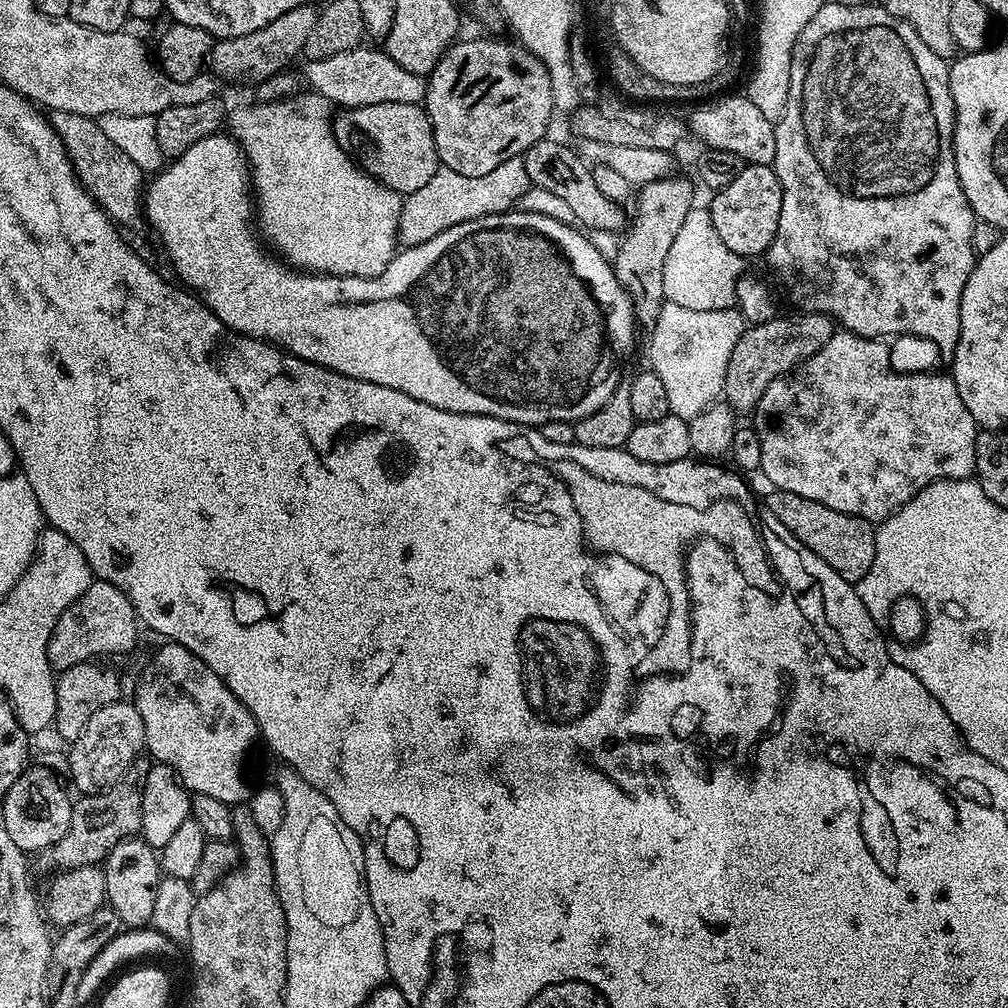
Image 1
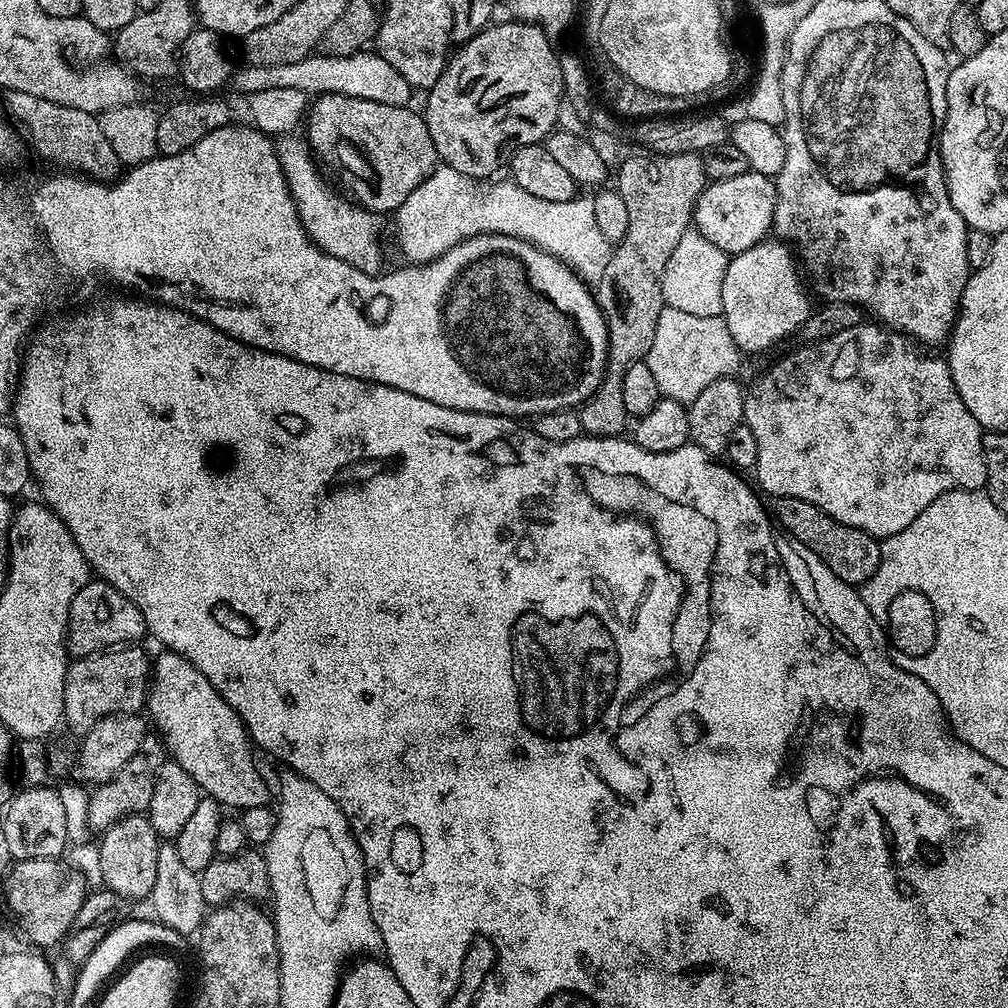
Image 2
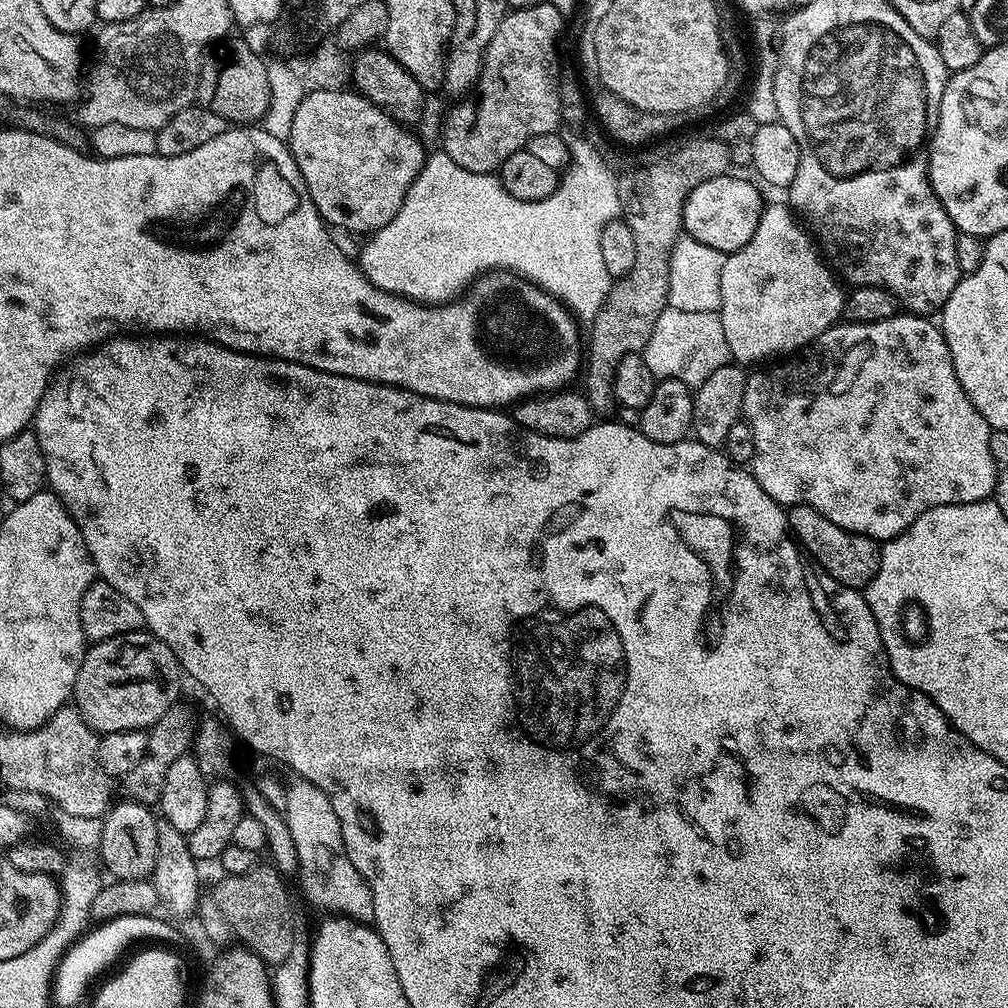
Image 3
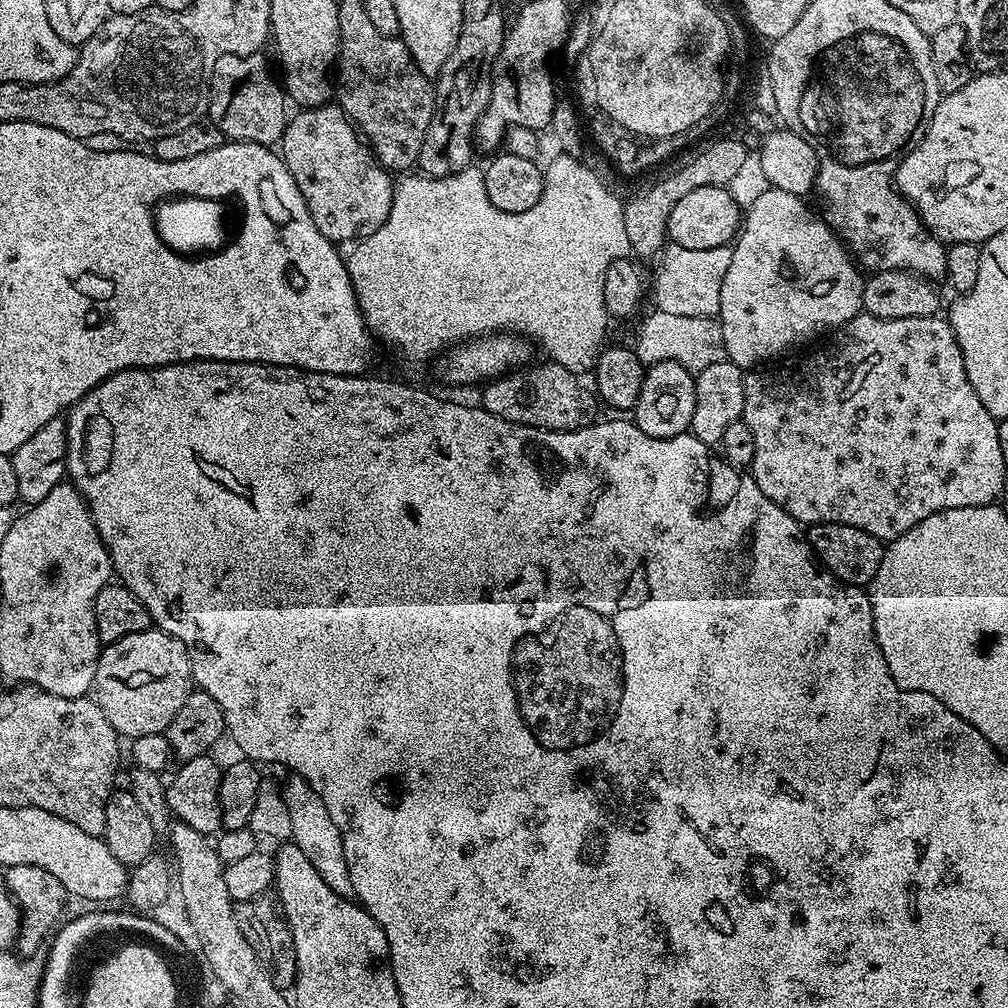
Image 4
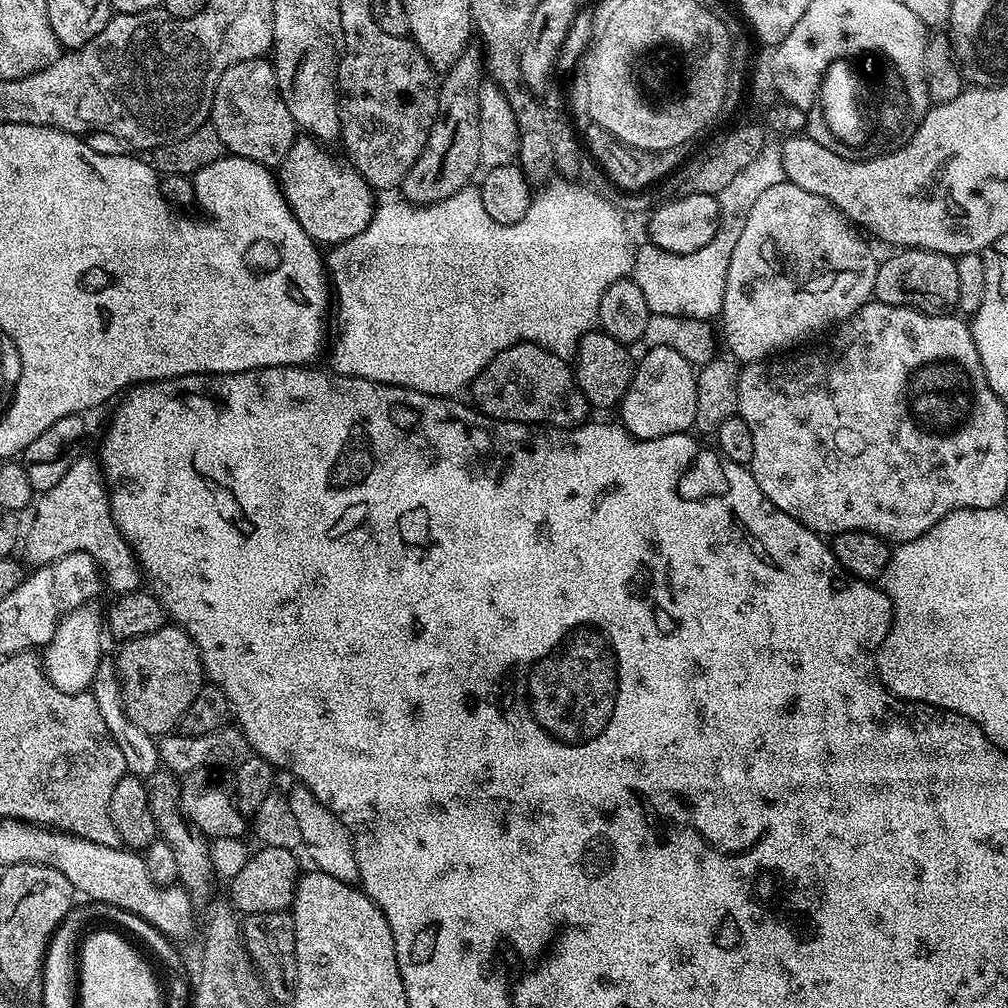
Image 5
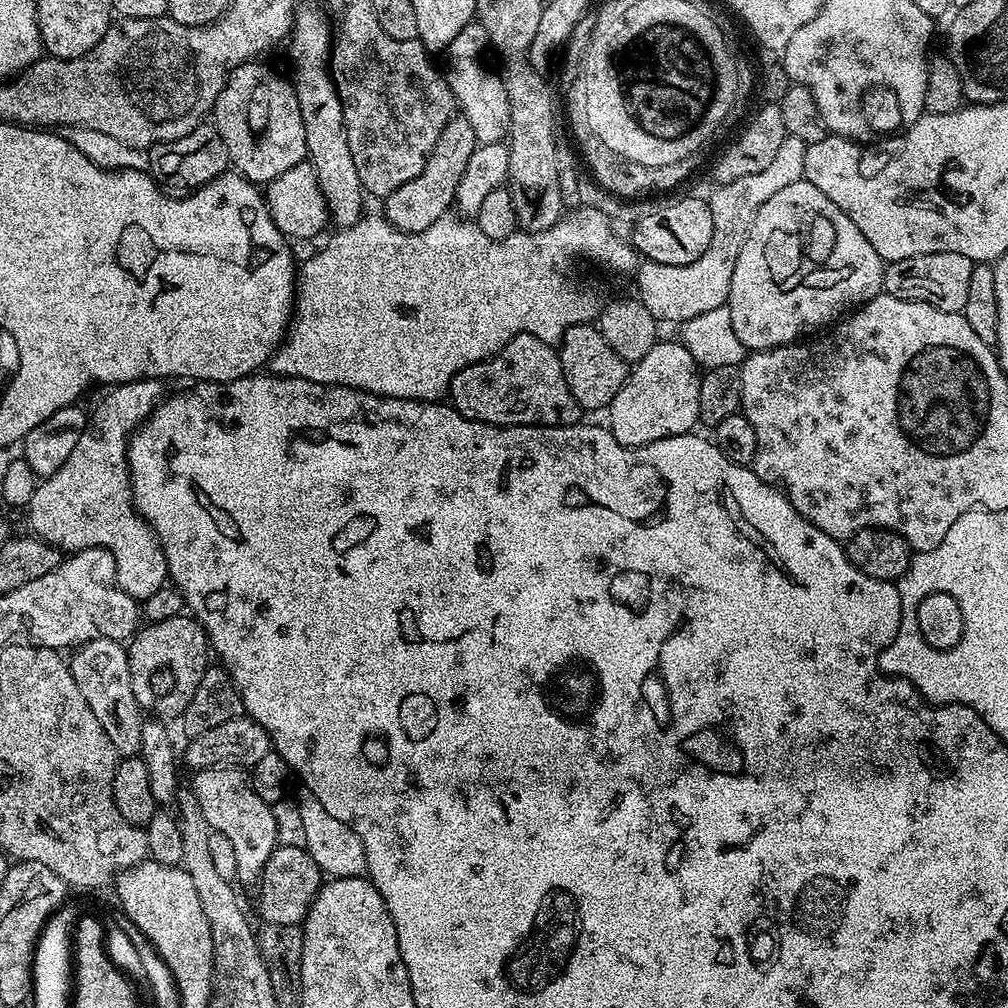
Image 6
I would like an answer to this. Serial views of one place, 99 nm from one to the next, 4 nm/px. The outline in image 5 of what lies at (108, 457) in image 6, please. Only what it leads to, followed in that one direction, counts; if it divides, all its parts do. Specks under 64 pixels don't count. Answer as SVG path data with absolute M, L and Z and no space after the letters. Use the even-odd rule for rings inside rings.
M81 455L72 461L70 470L62 474L62 482L54 486L48 492L43 493L35 501L36 513L32 516L32 525L27 525L26 535L22 540L22 552L28 555L27 563L32 566L48 564L52 560L62 558L71 552L85 552L94 558L102 580L105 585L113 588L113 593L123 594L134 592L141 587L142 573L140 565L136 562L136 556L132 553L132 547L126 542L124 535L118 530L118 526L112 521L112 506L110 492L106 487L106 481L102 475L102 469L95 459Z

